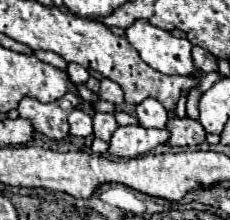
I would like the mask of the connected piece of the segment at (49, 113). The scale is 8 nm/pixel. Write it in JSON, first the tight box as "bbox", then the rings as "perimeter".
{"bbox":[18,92,78,140],"perimeter":[[[68,92],[56,102],[38,102],[36,98],[22,98],[18,112],[22,118],[30,120],[36,128],[36,132],[46,134],[48,138],[62,140],[68,136],[68,120],[66,116],[78,106],[78,96]]]}

